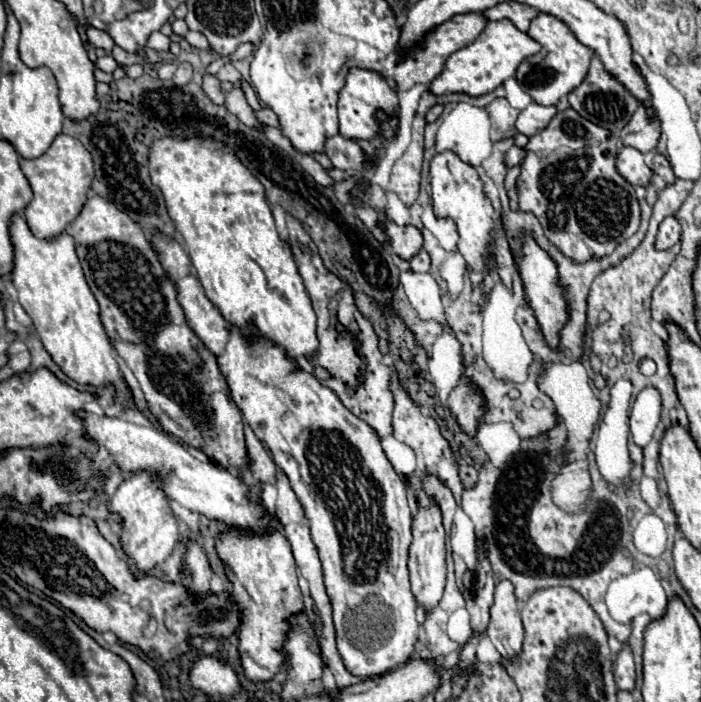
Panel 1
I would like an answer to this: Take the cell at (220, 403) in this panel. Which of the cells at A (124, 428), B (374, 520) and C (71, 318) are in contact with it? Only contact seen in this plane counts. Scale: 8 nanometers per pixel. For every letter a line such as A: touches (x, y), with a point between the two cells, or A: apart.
A: touches (223, 468)
B: touches (195, 331)
C: touches (89, 287)

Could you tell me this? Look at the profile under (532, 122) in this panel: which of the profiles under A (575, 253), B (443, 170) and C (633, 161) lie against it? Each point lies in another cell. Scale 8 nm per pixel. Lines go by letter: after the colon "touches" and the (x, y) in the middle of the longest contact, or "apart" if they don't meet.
A: touches (544, 127)
B: apart
C: apart

